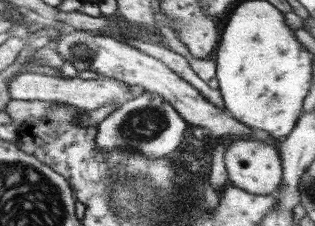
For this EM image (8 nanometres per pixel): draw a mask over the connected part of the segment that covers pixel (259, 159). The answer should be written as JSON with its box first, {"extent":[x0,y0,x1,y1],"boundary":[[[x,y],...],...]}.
{"extent":[224,138,283,195],"boundary":[[[243,138],[226,145],[224,162],[231,186],[243,189],[253,195],[271,195],[277,193],[283,180],[282,159],[279,149],[262,140]]]}

